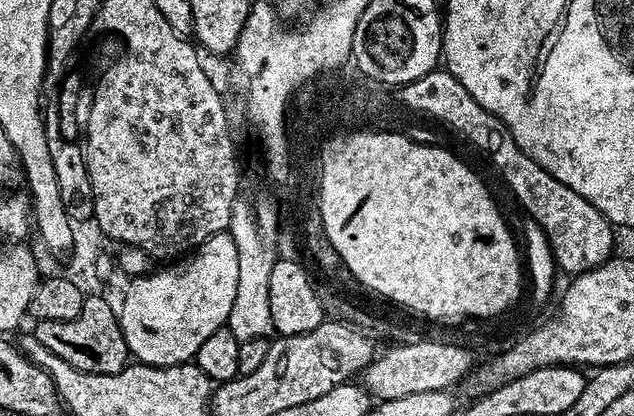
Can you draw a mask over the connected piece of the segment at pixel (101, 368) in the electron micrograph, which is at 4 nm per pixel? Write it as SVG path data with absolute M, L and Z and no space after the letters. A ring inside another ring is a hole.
M89 295L82 306L82 314L70 322L35 321L34 335L46 350L58 354L70 366L90 374L114 374L121 372L130 360L126 338L120 329L117 309L112 308L100 296Z

